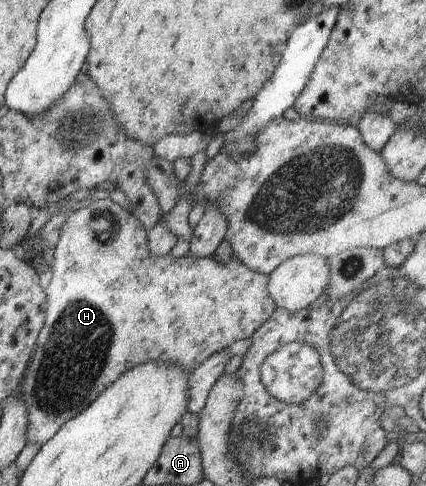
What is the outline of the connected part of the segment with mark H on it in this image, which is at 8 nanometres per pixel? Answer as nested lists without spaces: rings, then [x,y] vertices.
[[[111,198],[102,200],[93,200],[89,205],[79,208],[68,215],[67,220],[62,225],[57,245],[51,254],[51,282],[44,289],[47,297],[45,325],[37,336],[32,358],[28,361],[28,366],[22,379],[21,393],[19,399],[25,403],[28,411],[29,427],[27,427],[27,441],[33,445],[43,445],[47,443],[59,431],[59,428],[73,419],[75,415],[79,415],[83,409],[87,409],[113,381],[119,379],[119,375],[123,375],[125,371],[145,363],[145,361],[167,361],[173,365],[183,367],[187,373],[201,365],[205,359],[214,353],[219,353],[223,349],[227,349],[229,345],[233,345],[236,341],[250,339],[250,337],[267,321],[271,314],[275,311],[275,303],[271,299],[267,291],[269,276],[257,273],[253,269],[245,267],[235,255],[227,261],[227,263],[219,263],[211,257],[193,257],[187,255],[185,257],[176,258],[171,254],[163,257],[153,257],[149,251],[148,235],[139,219],[137,219],[129,209],[113,202]]]

